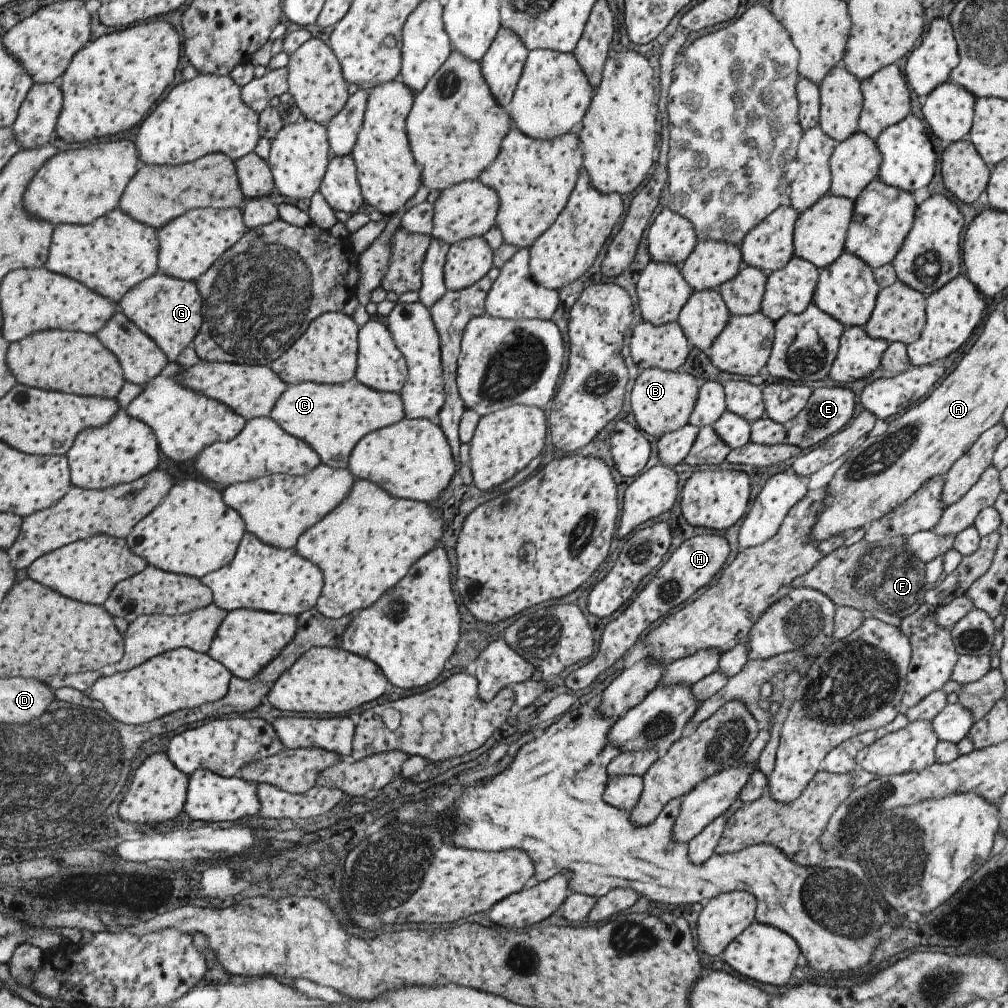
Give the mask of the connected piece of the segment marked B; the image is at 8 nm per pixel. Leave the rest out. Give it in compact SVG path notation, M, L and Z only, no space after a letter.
M657 368L644 369L632 388L631 407L638 428L650 436L662 437L690 424L689 416L697 401L701 382L692 374L678 371L663 371Z

